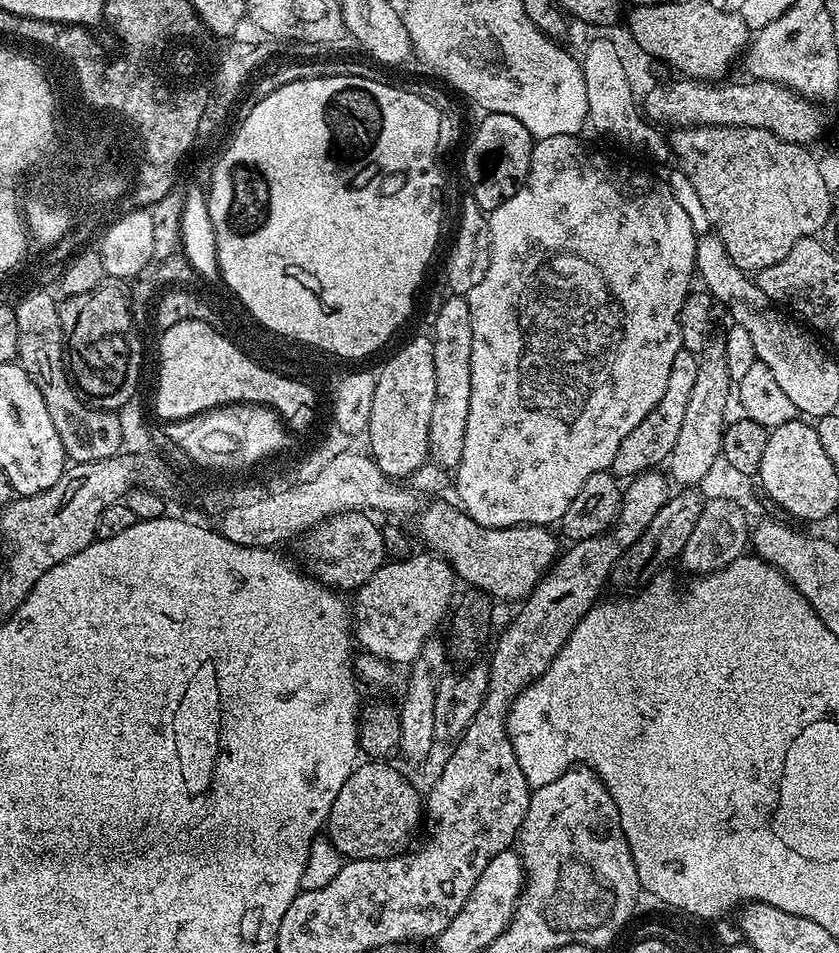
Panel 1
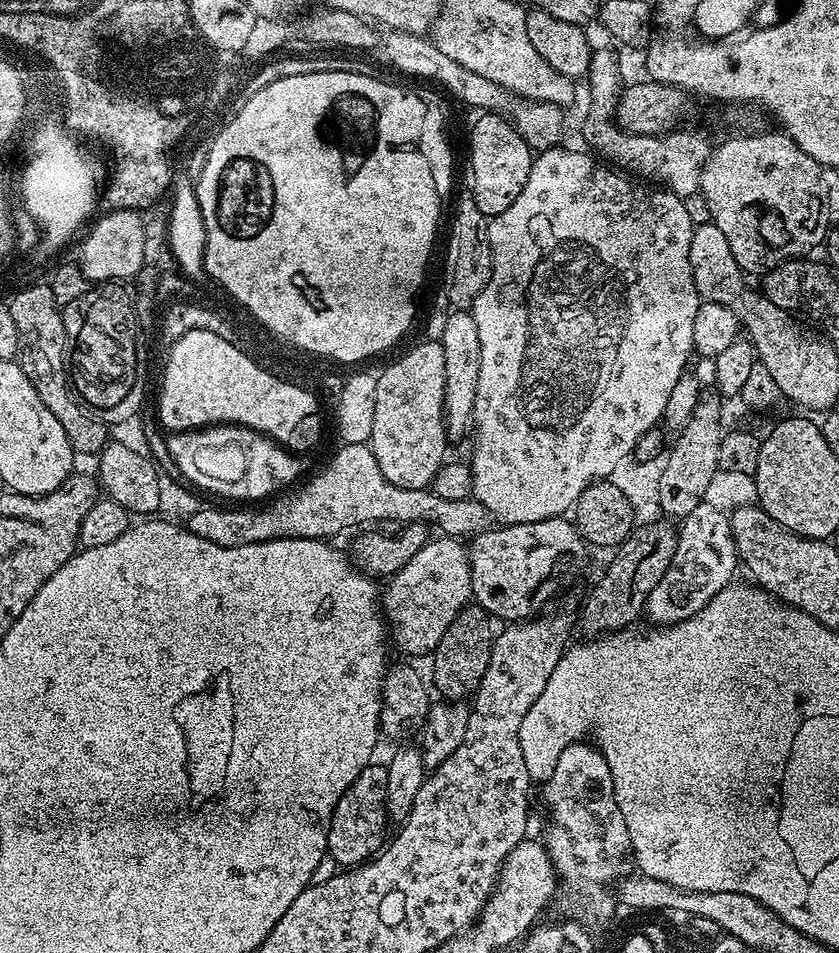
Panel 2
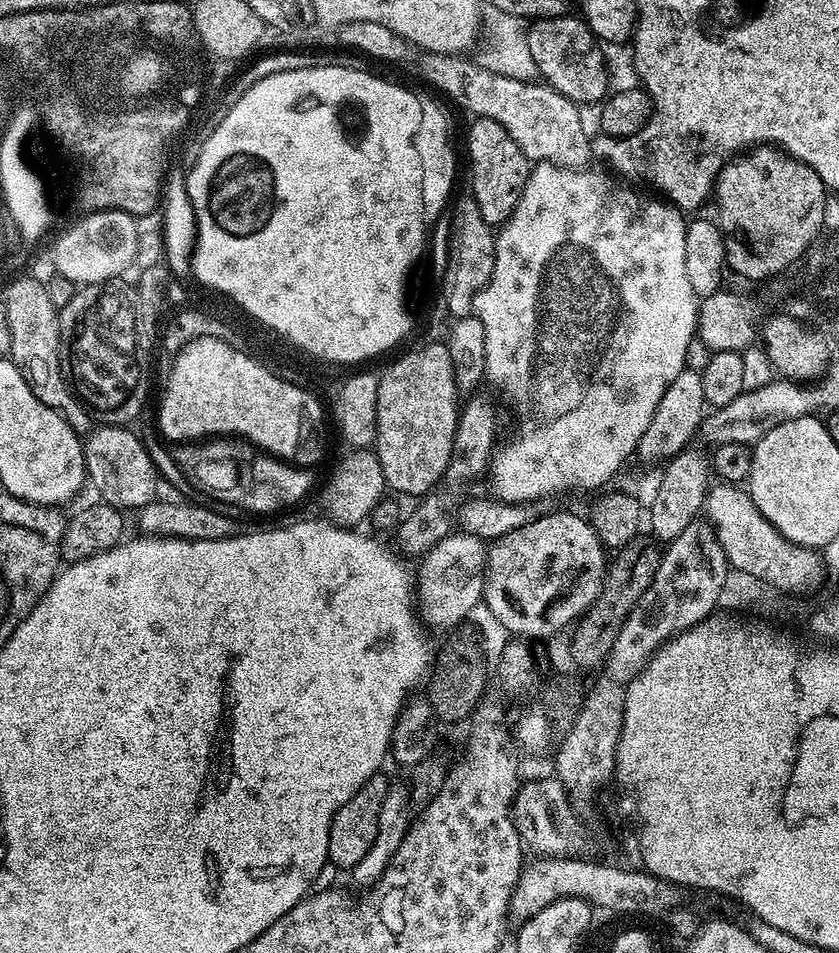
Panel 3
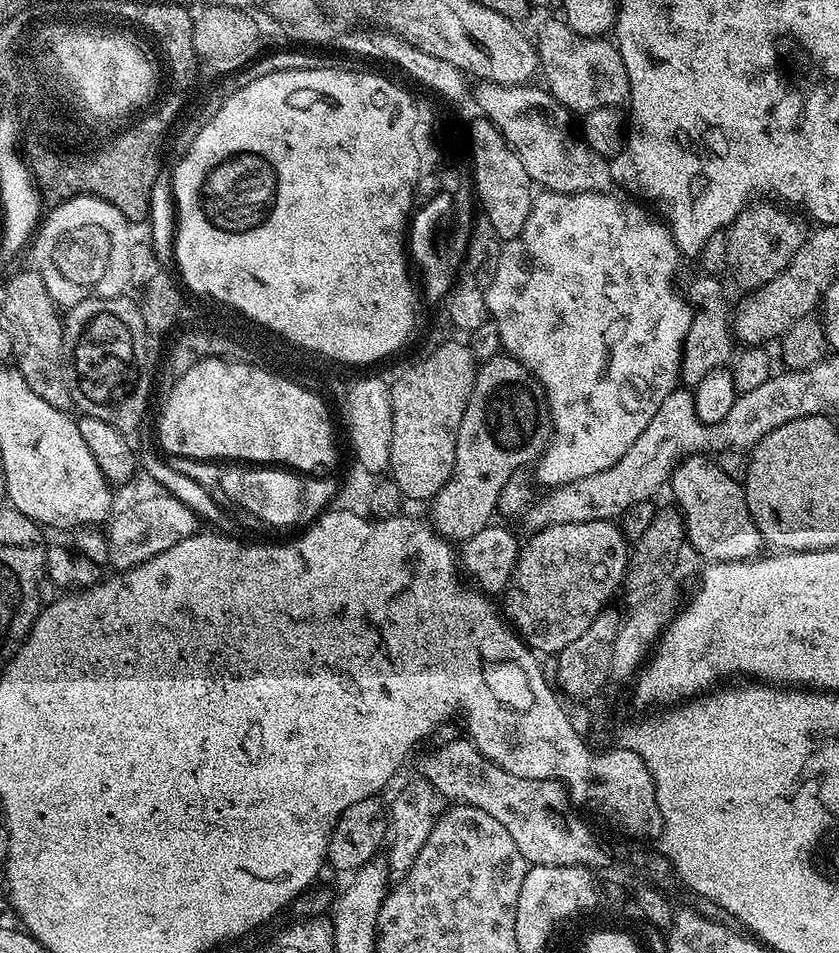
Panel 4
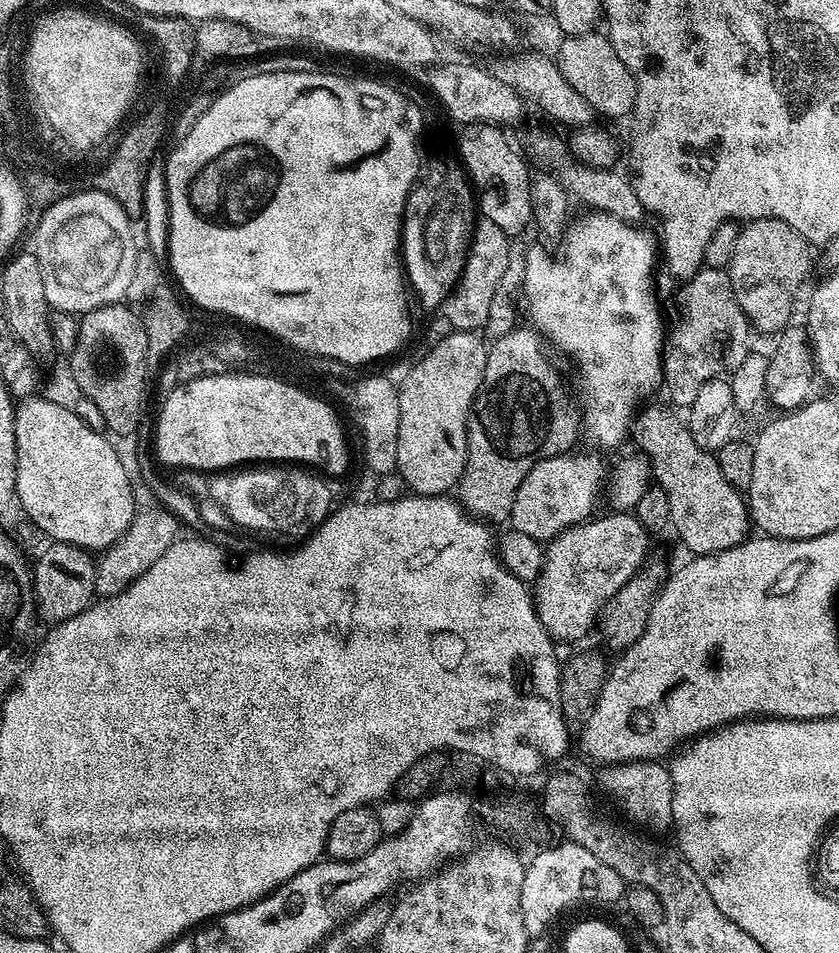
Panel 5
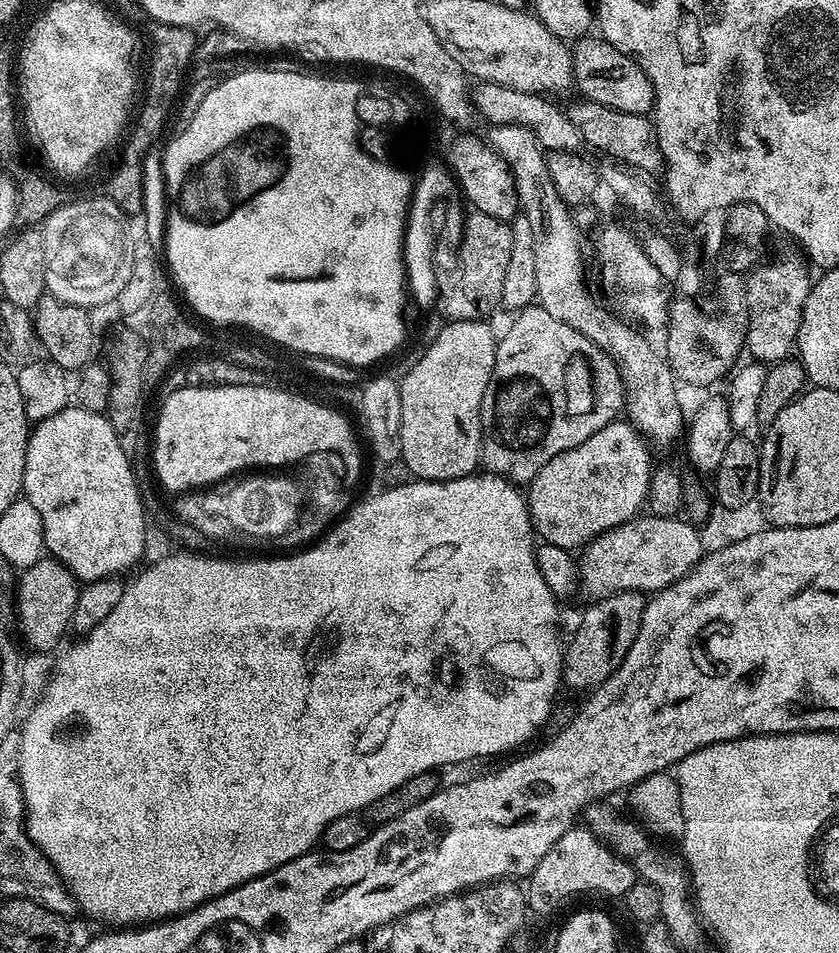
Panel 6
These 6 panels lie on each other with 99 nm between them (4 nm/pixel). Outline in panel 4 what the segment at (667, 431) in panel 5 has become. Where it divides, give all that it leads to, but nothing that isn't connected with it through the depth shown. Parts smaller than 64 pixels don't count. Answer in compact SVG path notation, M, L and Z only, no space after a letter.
M697 454L691 457L690 462L681 462L676 465L670 477L670 489L684 519L685 537L689 545L708 562L740 561L751 559L752 554L763 549L763 536L753 522L748 507L743 485L734 478L726 478L726 474L720 472L720 467L715 462L710 462L709 457Z

